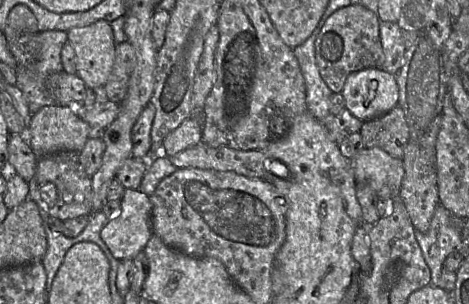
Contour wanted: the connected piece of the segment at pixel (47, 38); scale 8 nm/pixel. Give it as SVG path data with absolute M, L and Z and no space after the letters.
M47 30L38 32L40 49L37 58L27 65L17 65L16 84L31 114L42 107L55 104L45 88L47 77L63 71L61 50L67 42L67 32Z

